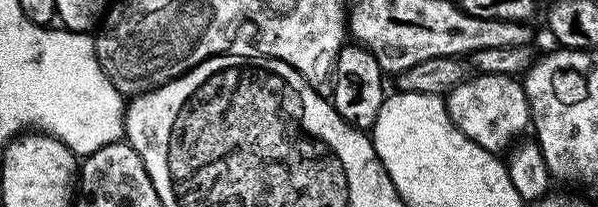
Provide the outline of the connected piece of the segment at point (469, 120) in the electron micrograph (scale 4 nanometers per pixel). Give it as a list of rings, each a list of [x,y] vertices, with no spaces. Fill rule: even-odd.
[[[476,73],[468,77],[466,82],[457,84],[457,88],[450,90],[445,95],[445,101],[447,115],[458,130],[481,148],[492,152],[500,152],[499,150],[505,149],[507,145],[510,147],[516,140],[522,139],[522,134],[526,130],[528,133],[531,126],[531,109],[522,81],[510,74]]]

